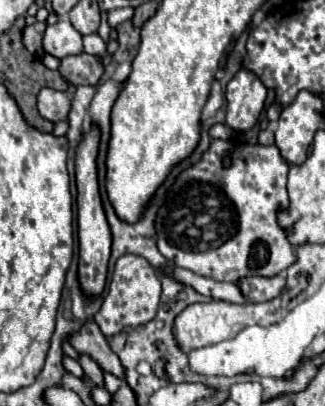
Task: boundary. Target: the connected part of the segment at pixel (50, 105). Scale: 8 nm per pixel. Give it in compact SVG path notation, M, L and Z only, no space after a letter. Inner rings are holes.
M42 88L38 94L38 112L50 120L50 122L60 122L68 116L72 108L72 98L68 92L54 90L54 88Z

